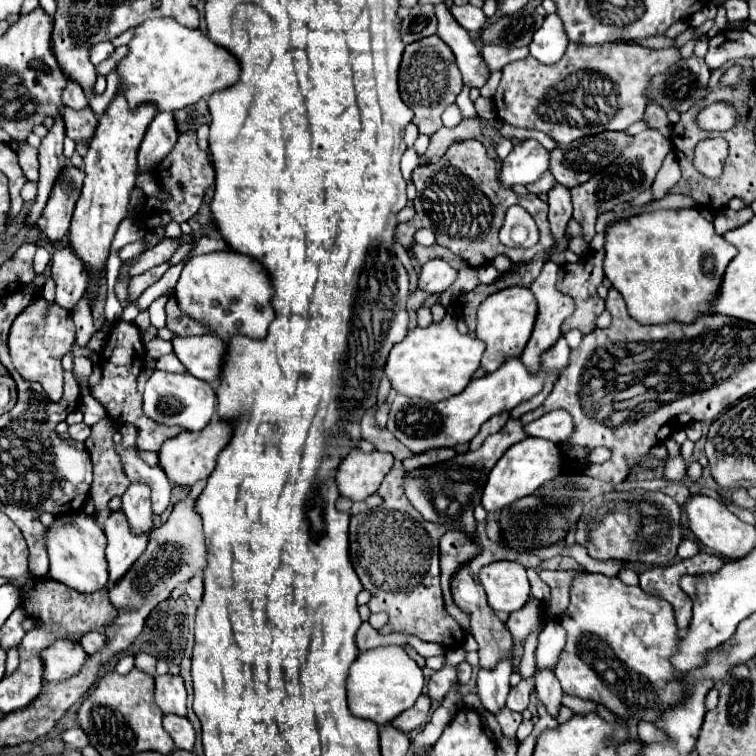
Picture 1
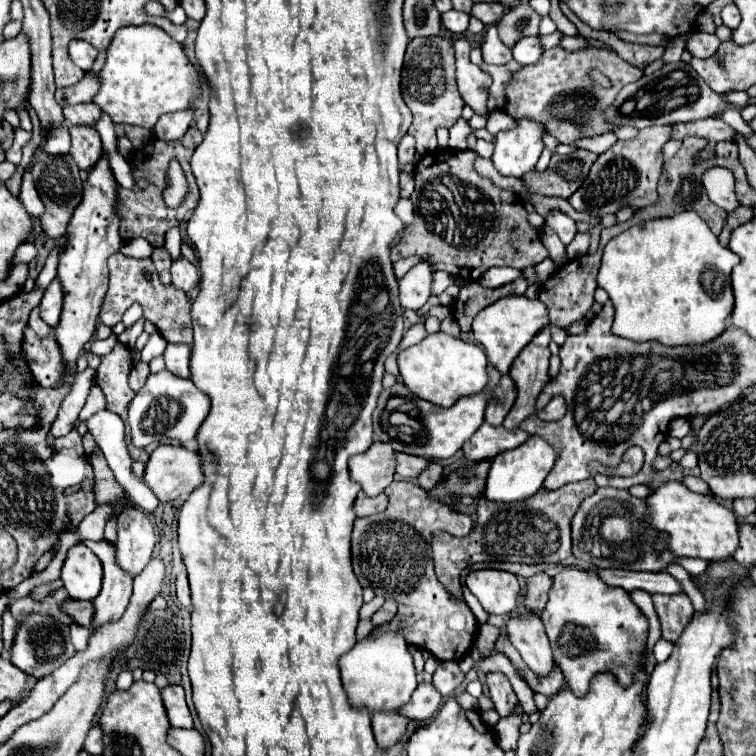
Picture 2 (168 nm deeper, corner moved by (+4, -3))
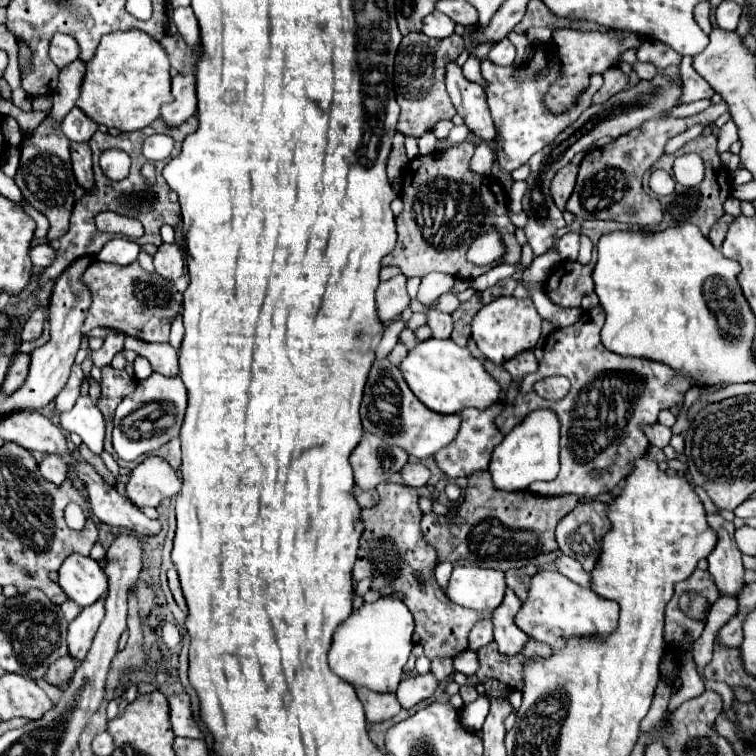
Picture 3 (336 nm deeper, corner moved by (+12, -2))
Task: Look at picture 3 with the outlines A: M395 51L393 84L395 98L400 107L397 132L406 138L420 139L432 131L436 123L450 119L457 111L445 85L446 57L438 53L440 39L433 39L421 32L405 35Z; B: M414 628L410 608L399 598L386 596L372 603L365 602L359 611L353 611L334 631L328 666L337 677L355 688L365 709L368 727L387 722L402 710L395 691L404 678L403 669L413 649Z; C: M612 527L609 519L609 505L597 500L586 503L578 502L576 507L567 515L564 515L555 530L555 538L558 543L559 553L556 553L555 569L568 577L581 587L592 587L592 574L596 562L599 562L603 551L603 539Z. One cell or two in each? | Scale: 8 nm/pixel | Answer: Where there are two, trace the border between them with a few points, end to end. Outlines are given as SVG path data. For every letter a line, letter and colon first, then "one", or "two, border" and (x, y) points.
A: one
B: two, border (356, 690), (359, 687), (364, 687), (377, 693), (394, 694)
C: two, border (559, 553), (572, 556), (584, 569), (590, 572)

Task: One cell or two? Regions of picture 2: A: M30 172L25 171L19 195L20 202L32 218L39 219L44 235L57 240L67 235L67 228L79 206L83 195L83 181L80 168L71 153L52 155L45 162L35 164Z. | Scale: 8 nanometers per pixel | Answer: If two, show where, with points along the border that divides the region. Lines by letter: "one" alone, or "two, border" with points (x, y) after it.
A: two, border (31, 171), (35, 190), (44, 206), (43, 213), (39, 219)

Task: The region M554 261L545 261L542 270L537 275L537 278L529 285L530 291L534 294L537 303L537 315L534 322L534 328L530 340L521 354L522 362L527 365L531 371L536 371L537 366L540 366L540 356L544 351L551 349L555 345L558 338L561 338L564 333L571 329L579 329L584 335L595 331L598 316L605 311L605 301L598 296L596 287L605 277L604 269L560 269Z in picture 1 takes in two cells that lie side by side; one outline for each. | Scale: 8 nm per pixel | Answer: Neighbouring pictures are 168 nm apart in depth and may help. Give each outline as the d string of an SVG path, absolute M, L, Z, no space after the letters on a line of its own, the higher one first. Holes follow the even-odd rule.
M545 261L542 270L537 275L537 278L529 285L530 291L534 294L537 303L537 315L534 322L534 328L530 340L521 354L522 362L527 365L531 371L536 371L537 366L540 366L540 356L544 351L551 349L555 345L558 338L561 338L561 326L564 320L570 316L574 310L573 297L565 296L564 293L556 288L558 280L559 265L554 261Z
M560 269L556 288L573 297L574 302L572 314L562 323L562 334L579 329L586 335L597 329L596 322L605 311L605 301L598 296L596 287L604 277L604 269Z

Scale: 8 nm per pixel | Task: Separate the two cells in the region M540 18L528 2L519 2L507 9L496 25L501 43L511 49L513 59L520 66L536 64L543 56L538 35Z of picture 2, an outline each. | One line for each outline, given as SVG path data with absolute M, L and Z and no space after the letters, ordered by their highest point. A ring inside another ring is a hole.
M519 2L507 9L497 23L497 34L501 43L512 49L518 40L537 36L540 14L528 2Z
M527 36L518 40L511 49L511 54L515 62L521 65L536 64L537 60L543 56L543 48L540 46L540 36Z

